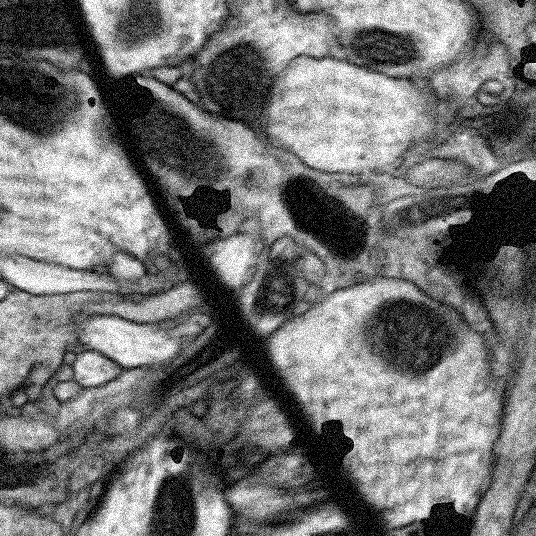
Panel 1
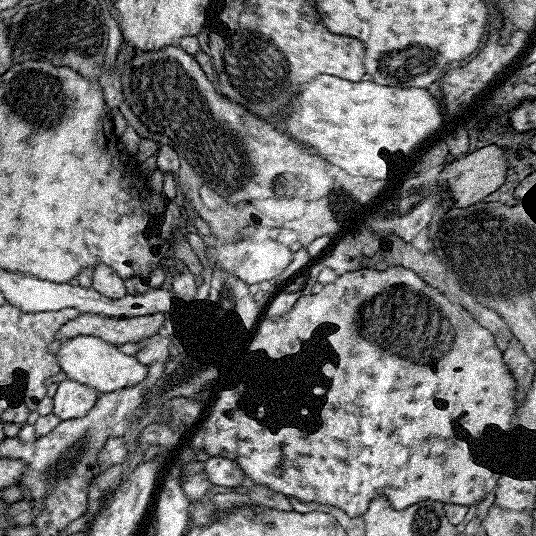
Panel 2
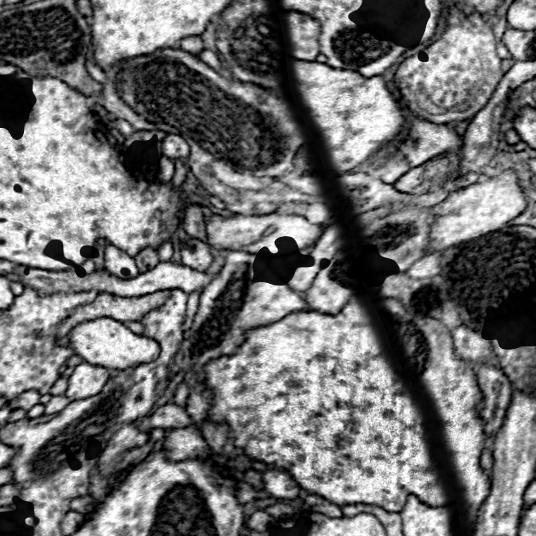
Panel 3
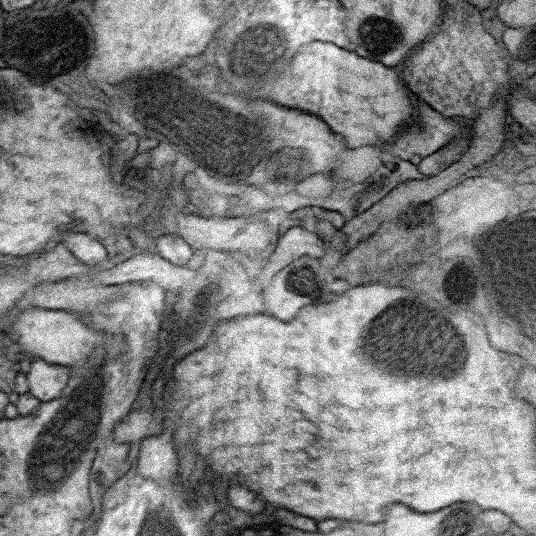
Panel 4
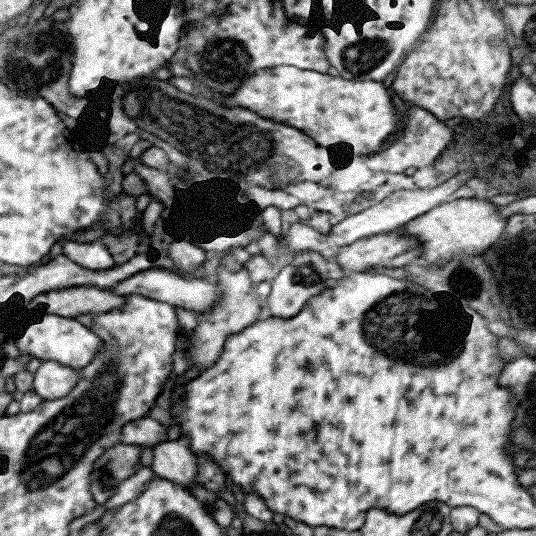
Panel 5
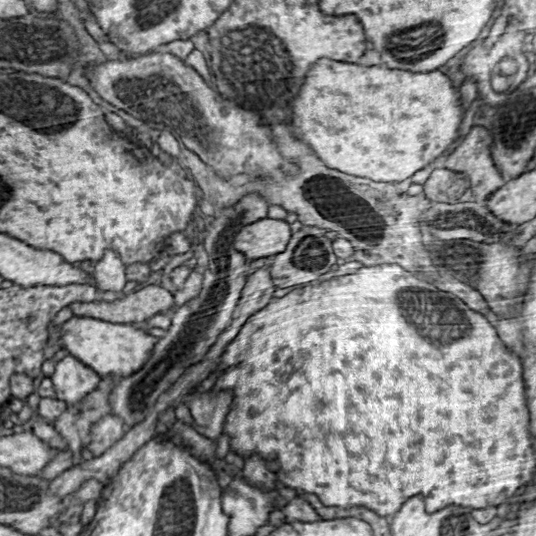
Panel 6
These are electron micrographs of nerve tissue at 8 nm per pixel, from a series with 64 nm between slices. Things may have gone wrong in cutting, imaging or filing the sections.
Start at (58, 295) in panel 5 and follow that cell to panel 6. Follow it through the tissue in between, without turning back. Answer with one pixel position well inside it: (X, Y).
(136, 309)

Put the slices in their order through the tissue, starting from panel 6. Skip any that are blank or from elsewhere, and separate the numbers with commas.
6, 1, 2, 3, 4, 5

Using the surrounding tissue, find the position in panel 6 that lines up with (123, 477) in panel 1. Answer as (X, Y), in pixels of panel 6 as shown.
(118, 494)

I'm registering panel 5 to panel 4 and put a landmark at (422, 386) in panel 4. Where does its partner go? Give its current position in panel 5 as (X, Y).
(418, 370)

